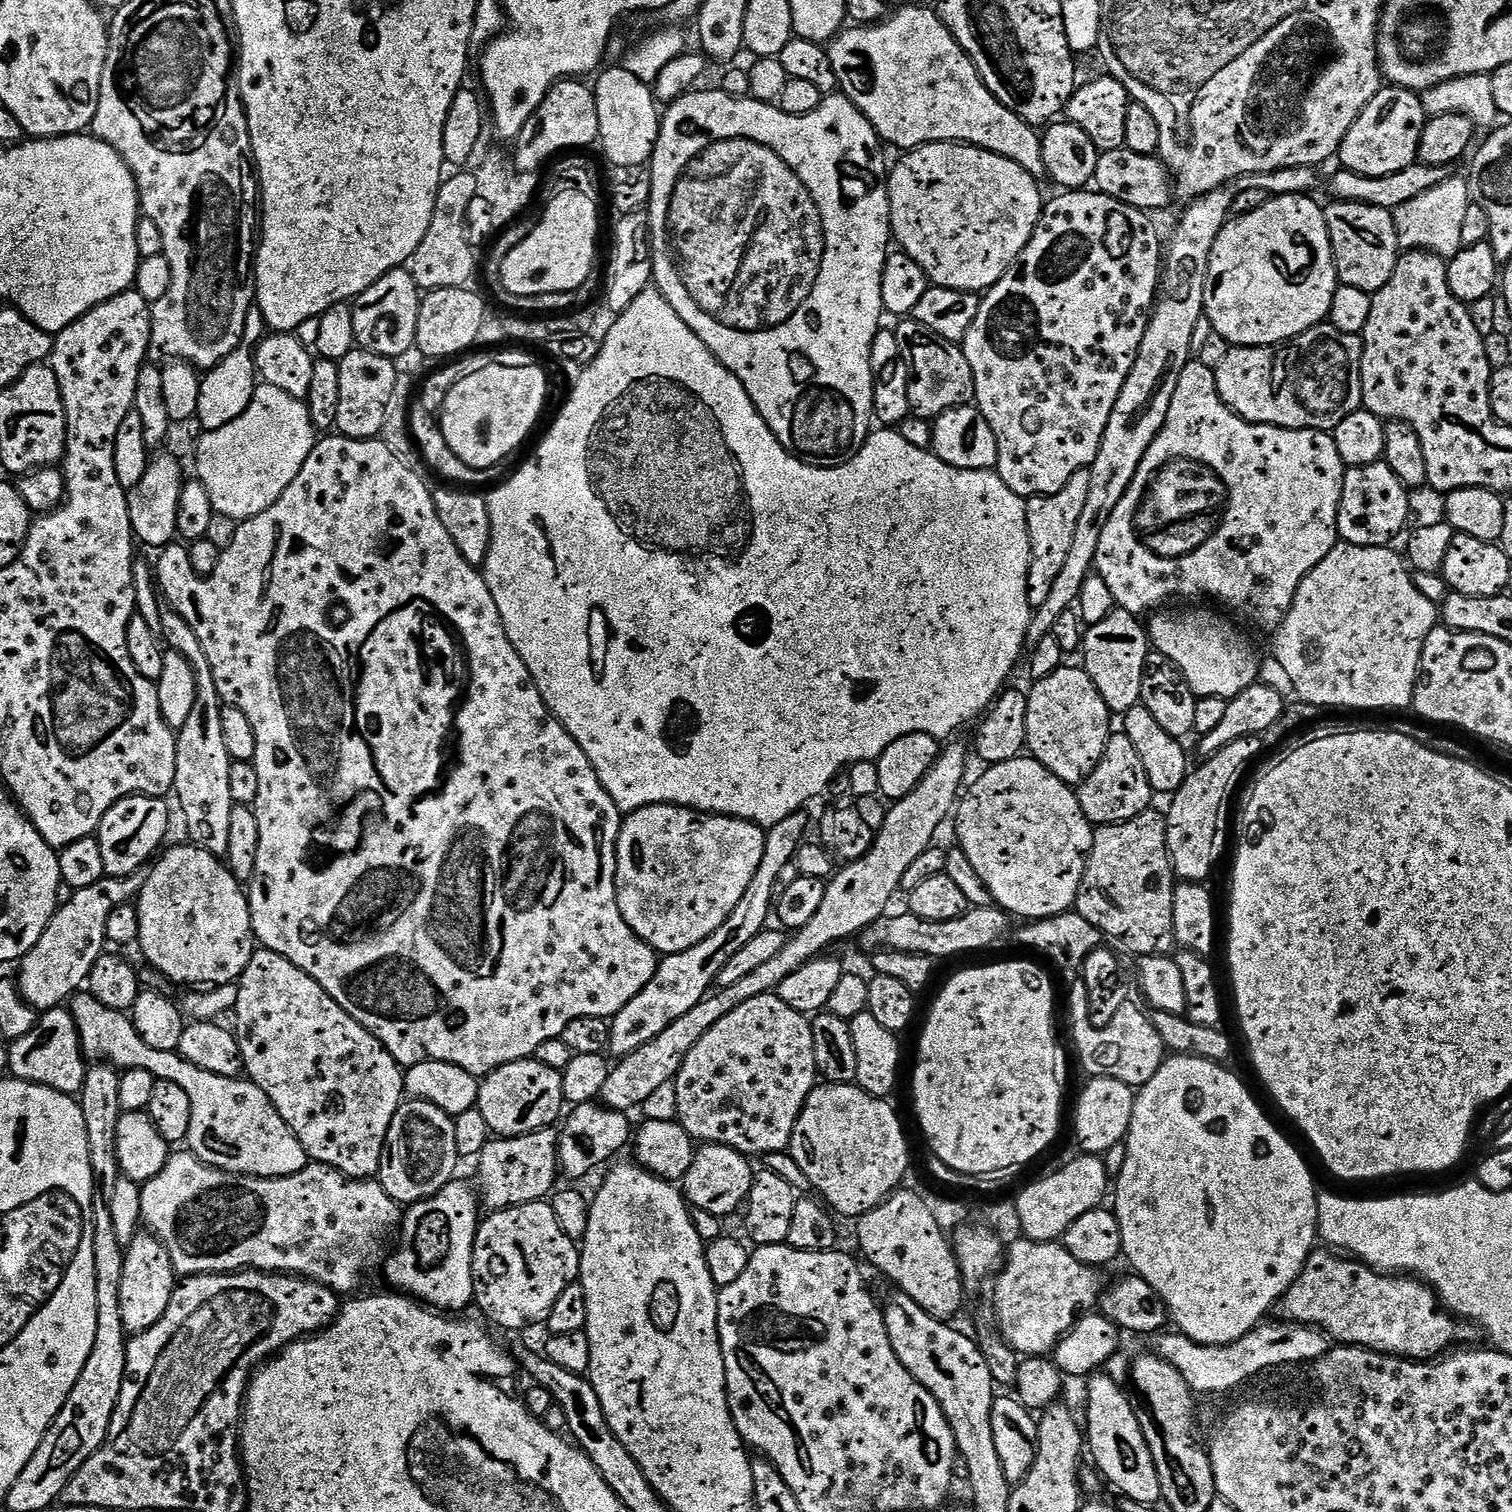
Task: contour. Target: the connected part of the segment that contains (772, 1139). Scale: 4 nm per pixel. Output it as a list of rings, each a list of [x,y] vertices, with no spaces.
[[[778,995],[750,998],[750,1002],[742,1002],[738,1010],[730,1010],[726,1018],[714,1022],[714,1026],[698,1038],[698,1046],[686,1054],[686,1062],[682,1062],[674,1083],[678,1090],[676,1120],[694,1141],[725,1144],[749,1158],[788,1152],[792,1131],[808,1095],[818,1087],[811,1019],[798,1010],[790,1010]]]

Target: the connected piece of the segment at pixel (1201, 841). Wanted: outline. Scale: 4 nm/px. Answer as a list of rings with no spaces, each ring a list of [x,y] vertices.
[[[1243,736],[1230,746],[1222,746],[1212,756],[1191,769],[1184,785],[1171,793],[1172,805],[1166,808],[1168,822],[1168,853],[1172,859],[1173,873],[1184,882],[1204,882],[1212,867],[1220,860],[1224,847],[1229,847],[1228,811],[1236,796],[1236,787],[1244,780],[1252,759],[1263,750],[1260,736]]]

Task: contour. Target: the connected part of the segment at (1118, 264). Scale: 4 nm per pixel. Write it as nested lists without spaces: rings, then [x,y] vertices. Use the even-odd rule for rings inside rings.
[[[1064,190],[1059,194],[1061,196],[1045,203],[1034,234],[1022,254],[1009,266],[1004,277],[993,288],[983,293],[978,318],[974,318],[962,342],[966,362],[970,362],[970,370],[974,374],[975,407],[980,416],[990,422],[990,430],[994,430],[994,438],[998,442],[998,462],[994,471],[1002,478],[1002,482],[1006,482],[1010,490],[1014,490],[1014,494],[1022,498],[1058,494],[1058,490],[1062,490],[1062,486],[1066,486],[1066,482],[1070,482],[1070,478],[1074,478],[1078,470],[1091,468],[1094,458],[1098,458],[1106,422],[1110,422],[1114,402],[1118,402],[1122,386],[1126,386],[1126,378],[1138,358],[1142,338],[1146,334],[1148,321],[1162,288],[1160,232],[1145,209],[1123,204],[1095,190]]]

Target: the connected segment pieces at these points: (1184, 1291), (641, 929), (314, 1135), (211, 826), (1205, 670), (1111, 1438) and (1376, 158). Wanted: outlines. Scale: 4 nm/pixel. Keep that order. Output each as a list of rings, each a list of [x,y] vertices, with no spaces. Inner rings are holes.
[[[1176,1054],[1171,1058],[1165,1059],[1164,1063],[1160,1065],[1160,1069],[1154,1074],[1154,1078],[1150,1078],[1150,1082],[1146,1082],[1144,1087],[1135,1093],[1136,1105],[1134,1106],[1134,1114],[1132,1115],[1132,1121],[1128,1127],[1128,1135],[1126,1137],[1128,1157],[1122,1166],[1119,1176],[1115,1177],[1114,1180],[1114,1196],[1116,1192],[1114,1211],[1120,1223],[1120,1229],[1122,1230],[1122,1252],[1125,1257],[1128,1255],[1128,1260],[1132,1263],[1131,1271],[1135,1273],[1135,1275],[1143,1278],[1146,1282],[1150,1282],[1150,1286],[1154,1286],[1154,1290],[1158,1290],[1158,1294],[1164,1299],[1165,1306],[1168,1307],[1171,1319],[1174,1321],[1174,1324],[1180,1327],[1177,1329],[1179,1329],[1183,1335],[1187,1336],[1189,1340],[1192,1340],[1196,1344],[1208,1344],[1211,1346],[1237,1344],[1240,1339],[1253,1331],[1253,1329],[1259,1325],[1256,1323],[1258,1323],[1271,1308],[1275,1309],[1280,1301],[1283,1300],[1285,1294],[1288,1292],[1288,1287],[1300,1276],[1304,1264],[1308,1260],[1308,1257],[1312,1255],[1318,1244],[1318,1225],[1316,1223],[1316,1219],[1318,1218],[1318,1206],[1316,1205],[1318,1187],[1316,1188],[1315,1182],[1312,1181],[1312,1172],[1308,1169],[1307,1162],[1300,1157],[1299,1150],[1272,1125],[1271,1118],[1260,1109],[1259,1102],[1248,1093],[1247,1086],[1244,1085],[1234,1073],[1227,1072],[1220,1064],[1223,1063],[1195,1054]]]
[[[651,804],[639,808],[636,812],[629,812],[623,817],[620,825],[620,837],[616,847],[616,897],[622,918],[634,930],[634,934],[645,940],[649,946],[660,954],[669,952],[685,952],[693,948],[702,938],[714,934],[722,922],[738,906],[738,898],[746,894],[746,886],[750,886],[750,878],[754,878],[754,870],[758,870],[758,862],[762,862],[765,829],[758,824],[751,824],[748,820],[733,816],[716,816],[712,812],[698,812],[695,808],[683,808],[677,804]]]
[[[266,947],[253,951],[252,961],[240,975],[236,990],[237,992],[234,992],[234,1000],[236,996],[234,1031],[236,1039],[240,1041],[240,1053],[244,1059],[244,1072],[247,1079],[257,1084],[266,1094],[266,1098],[270,1098],[274,1110],[282,1114],[282,1122],[286,1122],[294,1138],[302,1142],[302,1150],[306,1150],[309,1161],[330,1166],[335,1172],[341,1172],[350,1180],[366,1180],[375,1177],[379,1173],[380,1163],[384,1157],[384,1143],[386,1134],[390,1130],[390,1122],[394,1122],[394,1114],[406,1096],[402,1066],[384,1049],[382,1042],[378,1042],[378,1038],[374,1038],[374,1034],[370,1034],[370,1030],[366,1030],[357,1020],[350,1018],[350,1014],[346,1014],[346,1010],[342,1010],[342,1006],[338,1006],[338,1002],[334,1002],[334,998],[330,998],[330,994],[326,994],[326,990],[322,990],[322,986],[314,982],[314,978],[310,978],[310,974],[306,974],[277,952],[271,952]]]
[[[171,606],[161,607],[160,613],[163,641],[171,651],[182,654],[191,662],[197,686],[194,708],[186,720],[186,726],[179,729],[177,735],[174,796],[180,799],[180,808],[188,823],[187,839],[197,848],[205,848],[210,854],[224,858],[230,846],[230,814],[234,807],[230,794],[230,766],[233,760],[228,757],[222,737],[221,710],[224,703],[197,635]]]
[[[1204,608],[1197,612],[1164,611],[1157,611],[1153,615],[1157,616],[1147,621],[1146,631],[1151,647],[1178,666],[1197,697],[1221,696],[1223,700],[1229,701],[1233,696],[1242,694],[1242,690],[1251,684],[1257,683],[1258,657],[1230,621]]]
[[[1096,1374],[1088,1384],[1088,1424],[1086,1420],[1086,1448],[1096,1459],[1096,1468],[1117,1488],[1121,1497],[1136,1504],[1155,1506],[1161,1503],[1160,1479],[1156,1459],[1144,1437],[1141,1417],[1132,1409],[1128,1396],[1116,1389],[1105,1374]]]
[[[1381,87],[1380,93],[1362,110],[1362,114],[1350,126],[1346,138],[1340,144],[1338,160],[1350,172],[1359,176],[1385,176],[1417,163],[1420,139],[1426,123],[1423,99],[1409,88]]]

